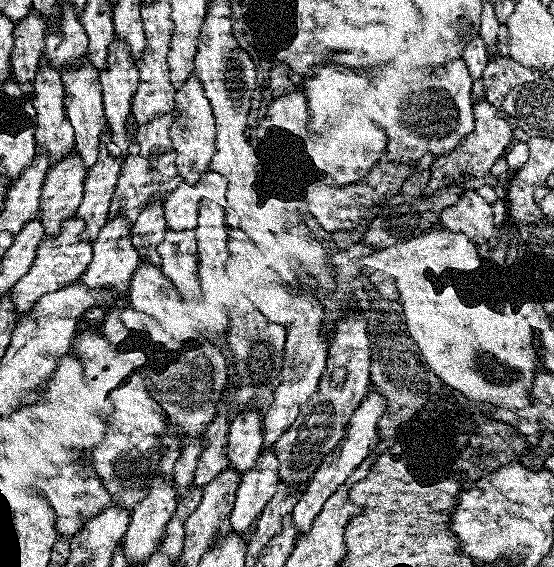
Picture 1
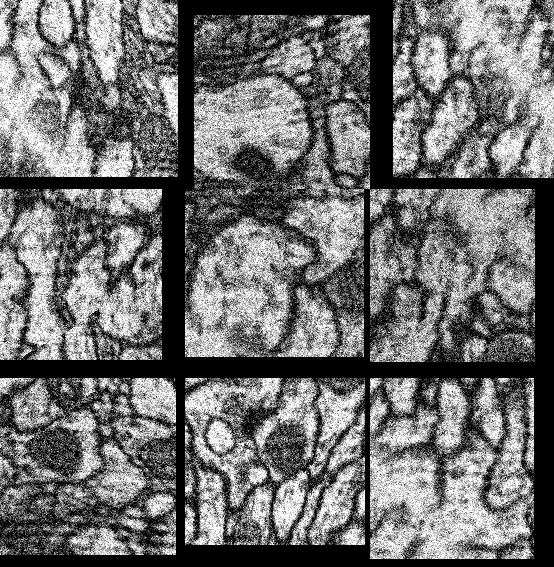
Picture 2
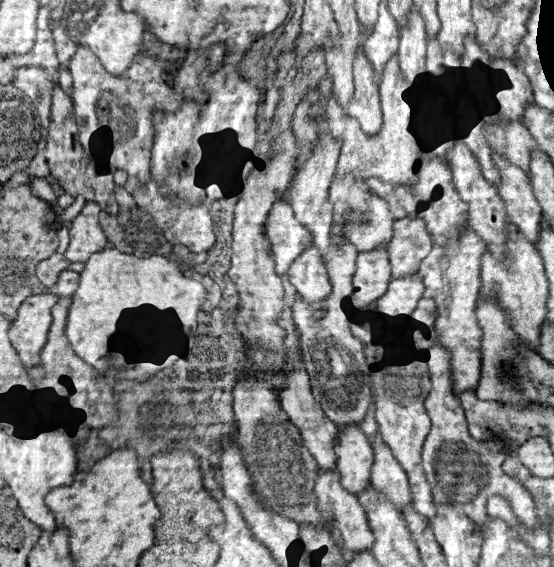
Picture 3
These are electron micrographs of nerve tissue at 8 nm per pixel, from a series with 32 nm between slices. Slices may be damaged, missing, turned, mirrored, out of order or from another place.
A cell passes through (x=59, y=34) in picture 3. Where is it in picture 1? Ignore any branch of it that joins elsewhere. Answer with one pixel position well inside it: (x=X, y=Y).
(x=476, y=57)

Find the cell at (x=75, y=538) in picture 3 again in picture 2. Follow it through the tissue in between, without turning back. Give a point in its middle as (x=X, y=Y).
(x=240, y=285)

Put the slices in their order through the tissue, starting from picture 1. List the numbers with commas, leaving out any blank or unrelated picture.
1, 2, 3

